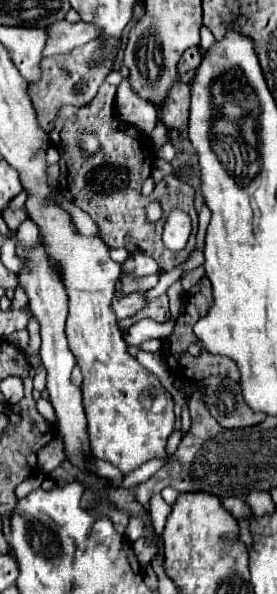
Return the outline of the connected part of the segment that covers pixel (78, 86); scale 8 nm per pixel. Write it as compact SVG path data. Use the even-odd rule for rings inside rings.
M100 40L84 44L80 48L74 48L70 54L60 54L60 56L50 56L50 58L42 58L40 62L40 80L34 84L28 84L28 94L32 100L32 106L36 110L36 118L38 124L44 132L50 132L58 114L58 108L62 104L72 104L72 106L86 106L90 104L90 100L96 96L100 84L104 82L104 76L108 74L110 68L100 68L100 72L92 72L92 68L88 68L88 56L92 52L92 48L96 48L96 44L100 44Z

